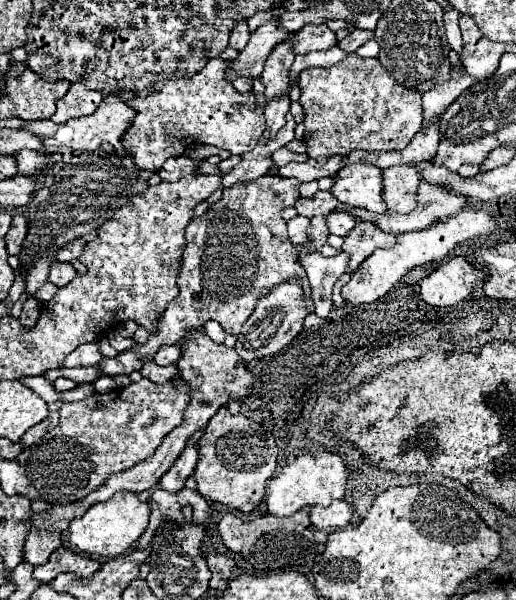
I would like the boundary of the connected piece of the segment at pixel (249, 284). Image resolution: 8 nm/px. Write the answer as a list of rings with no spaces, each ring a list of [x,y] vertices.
[[[263,175],[257,181],[237,183],[229,189],[225,189],[223,197],[217,203],[213,203],[203,217],[193,219],[187,225],[187,233],[185,233],[187,245],[183,251],[183,263],[181,263],[181,273],[179,273],[179,291],[181,293],[177,299],[173,299],[167,305],[165,313],[161,315],[159,331],[149,337],[147,345],[143,345],[143,347],[137,345],[135,351],[119,353],[119,357],[115,357],[115,359],[103,359],[99,367],[111,377],[113,375],[125,375],[125,373],[129,375],[133,371],[139,371],[143,367],[143,363],[153,359],[153,355],[159,351],[159,347],[179,343],[181,335],[185,335],[185,331],[189,331],[189,327],[203,327],[207,321],[217,321],[225,329],[225,333],[239,335],[243,323],[253,313],[257,299],[267,295],[271,291],[271,287],[275,287],[277,283],[287,281],[291,277],[297,277],[297,275],[307,279],[307,275],[305,275],[305,271],[297,259],[299,249],[289,241],[287,225],[281,217],[281,211],[287,207],[293,207],[295,201],[301,197],[299,185],[301,183],[297,179]]]

